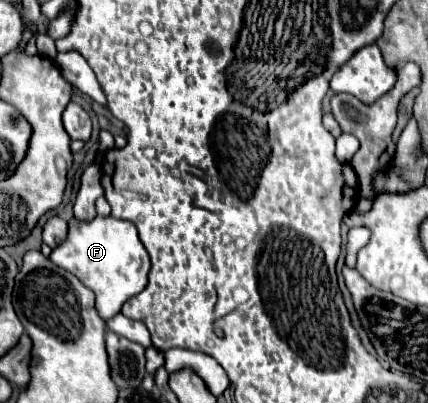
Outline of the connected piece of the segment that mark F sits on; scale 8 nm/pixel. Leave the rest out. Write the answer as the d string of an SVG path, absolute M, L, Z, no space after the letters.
M72 217L68 221L68 237L60 247L52 249L50 261L74 273L94 291L96 311L102 321L108 321L120 313L122 305L148 285L150 257L138 239L138 231L130 221L118 221L114 217L96 217L92 221Z

